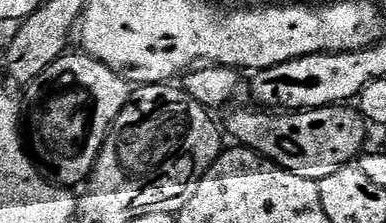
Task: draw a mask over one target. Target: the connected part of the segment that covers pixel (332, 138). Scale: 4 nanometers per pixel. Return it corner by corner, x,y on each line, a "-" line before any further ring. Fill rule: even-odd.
326,105
322,109
301,111
263,111
258,107
253,108
236,110
227,119
226,125
224,121
225,132
229,136
231,133
239,146
275,161
296,175
304,175
304,179
322,181
332,175
332,171
351,164
363,152
368,122
357,108
346,105

